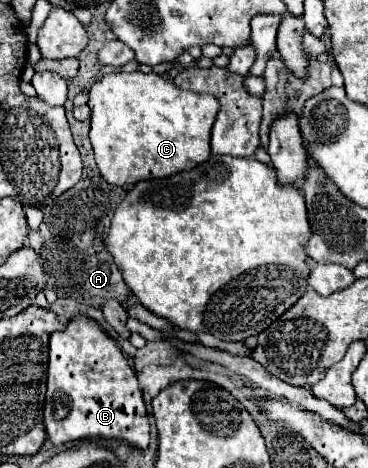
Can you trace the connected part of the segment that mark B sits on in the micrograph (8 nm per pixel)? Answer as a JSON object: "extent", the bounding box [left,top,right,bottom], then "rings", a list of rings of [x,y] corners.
{"extent":[45,314,149,450],"rings":[[[75,314],[61,332],[51,334],[49,342],[49,372],[47,372],[47,398],[45,398],[45,428],[47,440],[55,446],[85,440],[85,438],[121,438],[141,450],[149,446],[149,416],[135,370],[125,360],[117,342],[87,316]]]}

